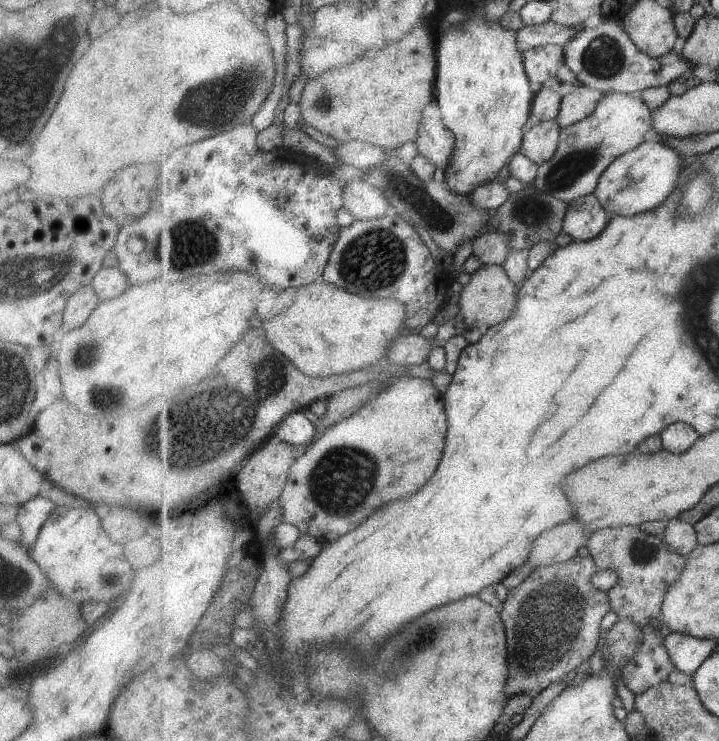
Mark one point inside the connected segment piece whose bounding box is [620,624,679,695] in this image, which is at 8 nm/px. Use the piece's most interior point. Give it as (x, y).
(651, 665)

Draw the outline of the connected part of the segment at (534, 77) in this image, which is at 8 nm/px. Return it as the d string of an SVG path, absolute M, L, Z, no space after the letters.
M551 43L526 49L523 56L529 80L536 88L549 78L555 78L559 68L566 64L566 52L562 46Z

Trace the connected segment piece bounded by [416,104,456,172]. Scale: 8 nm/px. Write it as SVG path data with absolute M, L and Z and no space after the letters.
M434 104L431 110L423 115L419 125L419 140L416 142L419 154L430 158L437 168L445 172L451 162L455 145L456 135L445 126Z

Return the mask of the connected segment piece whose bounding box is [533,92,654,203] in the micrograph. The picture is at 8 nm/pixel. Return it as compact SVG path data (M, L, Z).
M609 92L599 100L597 110L581 122L562 128L555 156L539 167L533 184L539 192L553 193L569 203L594 193L601 175L622 154L641 146L647 132L653 129L653 111L638 94Z

